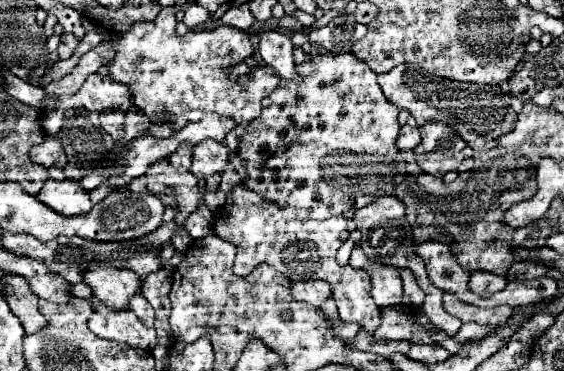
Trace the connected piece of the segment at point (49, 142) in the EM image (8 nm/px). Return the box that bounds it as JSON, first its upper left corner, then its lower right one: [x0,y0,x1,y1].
[30,136,66,168]

